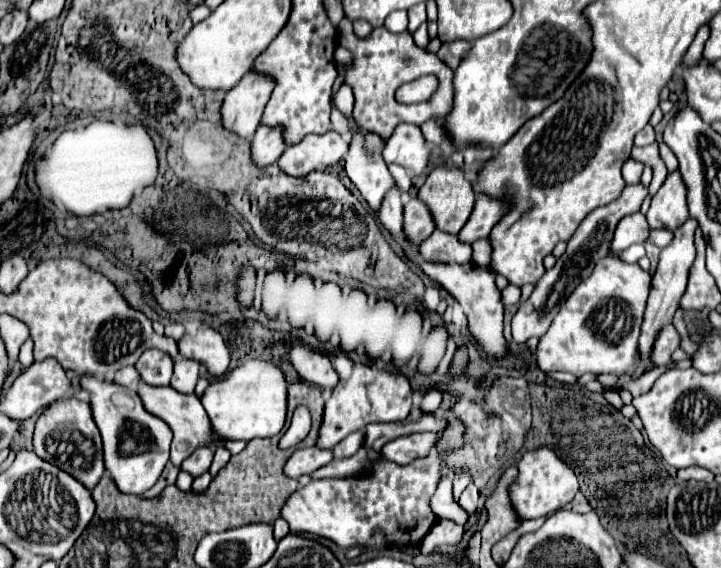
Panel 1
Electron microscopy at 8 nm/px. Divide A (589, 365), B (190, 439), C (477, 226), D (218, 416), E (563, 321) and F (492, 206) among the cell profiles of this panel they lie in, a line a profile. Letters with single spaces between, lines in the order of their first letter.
A E
B
C F
D

